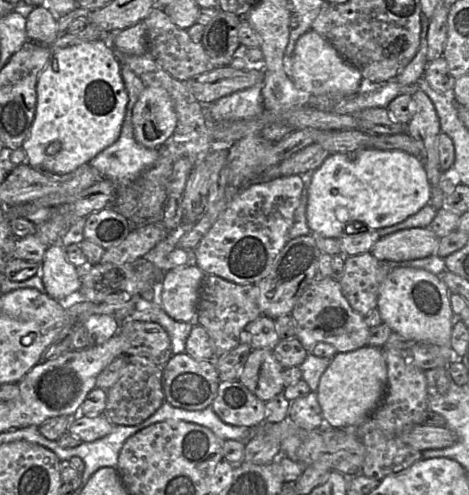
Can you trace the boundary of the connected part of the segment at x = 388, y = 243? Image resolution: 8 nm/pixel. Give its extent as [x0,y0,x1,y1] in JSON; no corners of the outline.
[370,227,439,262]

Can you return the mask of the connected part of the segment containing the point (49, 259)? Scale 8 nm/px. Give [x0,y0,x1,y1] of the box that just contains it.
[39,244,82,301]

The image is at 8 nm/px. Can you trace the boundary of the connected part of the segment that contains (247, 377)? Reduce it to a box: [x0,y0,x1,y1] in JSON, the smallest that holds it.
[238,349,284,402]

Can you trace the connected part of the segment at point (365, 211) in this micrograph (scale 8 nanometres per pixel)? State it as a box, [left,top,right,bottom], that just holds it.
[306,148,430,239]

